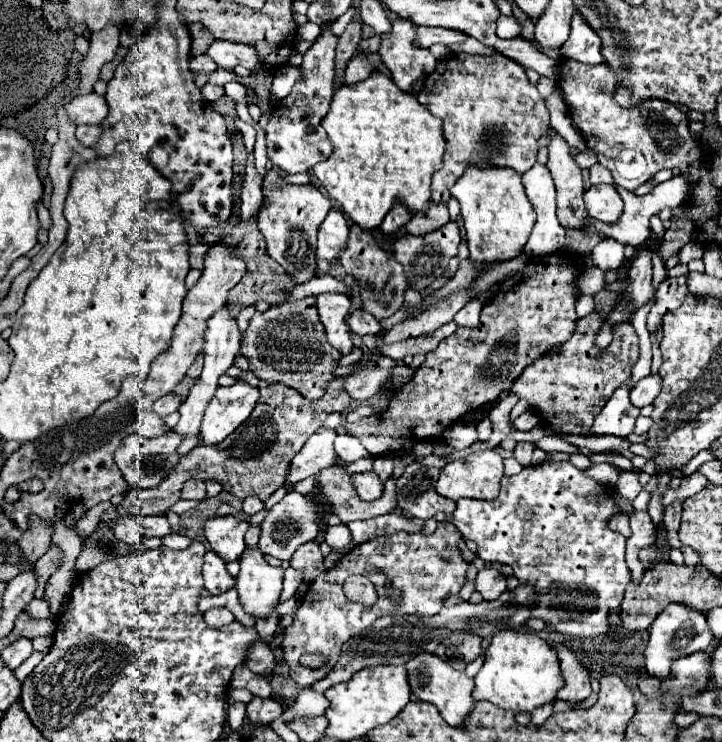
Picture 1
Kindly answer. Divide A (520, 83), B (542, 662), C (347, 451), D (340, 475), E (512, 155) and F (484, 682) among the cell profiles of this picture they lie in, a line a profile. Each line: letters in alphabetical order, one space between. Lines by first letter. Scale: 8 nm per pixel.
A E
B F
C
D

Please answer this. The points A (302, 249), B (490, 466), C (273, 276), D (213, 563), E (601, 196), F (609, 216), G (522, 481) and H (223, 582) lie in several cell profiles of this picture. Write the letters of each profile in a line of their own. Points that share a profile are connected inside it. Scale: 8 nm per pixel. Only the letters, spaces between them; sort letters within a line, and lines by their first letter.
A
B
C
D H
E F
G

